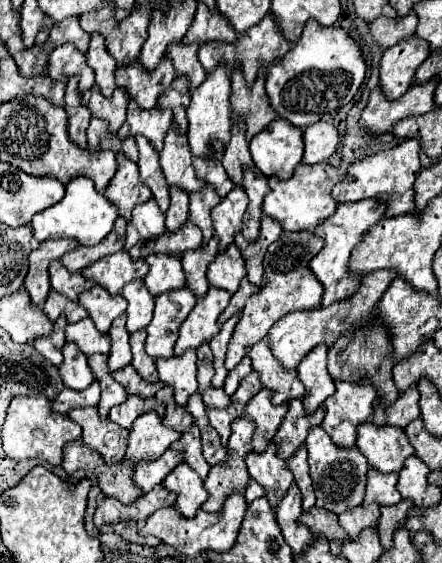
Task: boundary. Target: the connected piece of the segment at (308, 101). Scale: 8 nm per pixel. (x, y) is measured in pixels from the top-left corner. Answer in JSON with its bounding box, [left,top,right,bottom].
[266,20,366,128]

